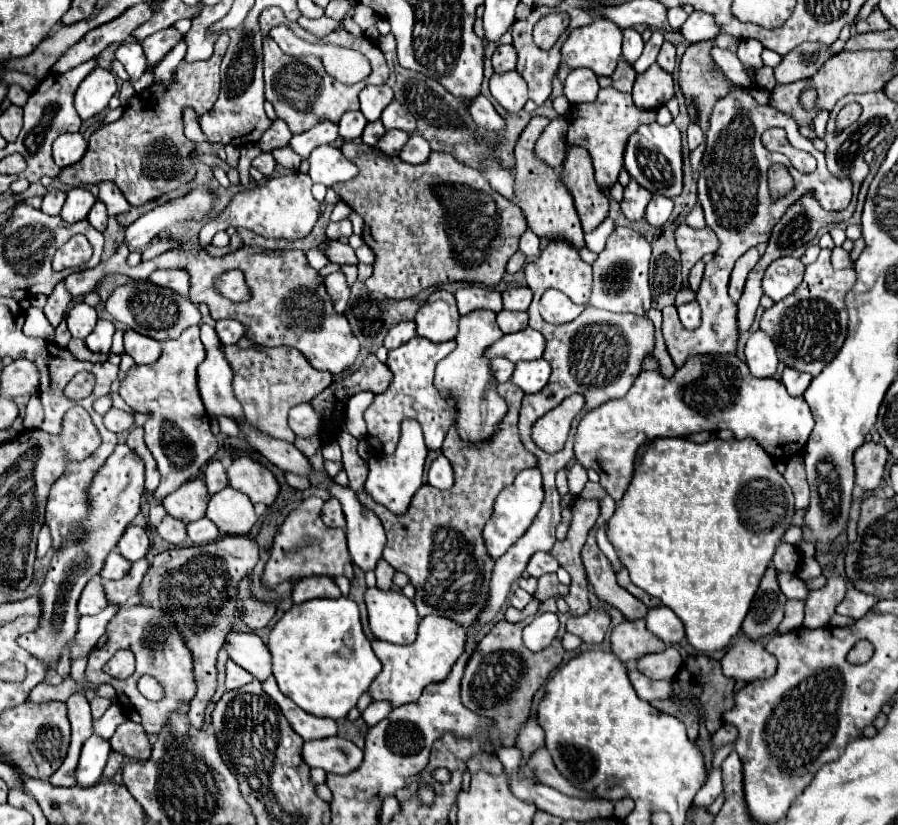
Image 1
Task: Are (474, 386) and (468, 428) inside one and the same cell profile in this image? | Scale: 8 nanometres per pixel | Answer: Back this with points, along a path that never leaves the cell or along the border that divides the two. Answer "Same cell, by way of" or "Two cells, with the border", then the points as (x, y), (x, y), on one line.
Same cell, by way of (476, 407)

